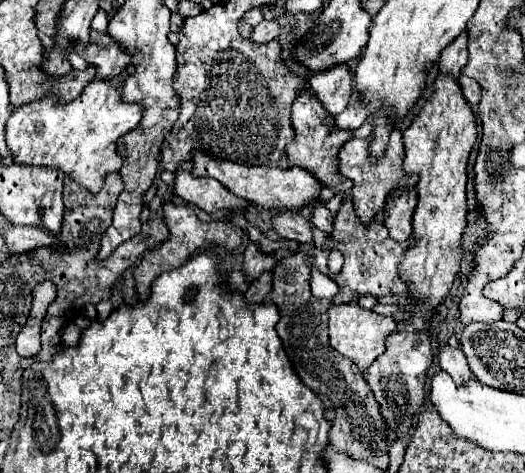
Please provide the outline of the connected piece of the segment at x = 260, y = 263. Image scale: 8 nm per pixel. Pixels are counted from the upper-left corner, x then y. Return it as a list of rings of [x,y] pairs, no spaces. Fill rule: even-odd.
[[[248,244],[244,252],[244,266],[242,272],[248,276],[248,280],[256,280],[262,272],[274,268],[276,260],[270,254],[262,254],[256,244]]]

